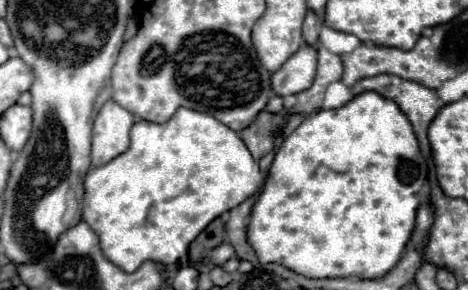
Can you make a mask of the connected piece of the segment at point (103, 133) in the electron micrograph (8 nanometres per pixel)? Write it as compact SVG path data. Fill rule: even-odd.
M108 101L94 119L92 133L92 167L100 167L124 153L130 145L128 133L134 125L134 115L122 109L118 103Z

